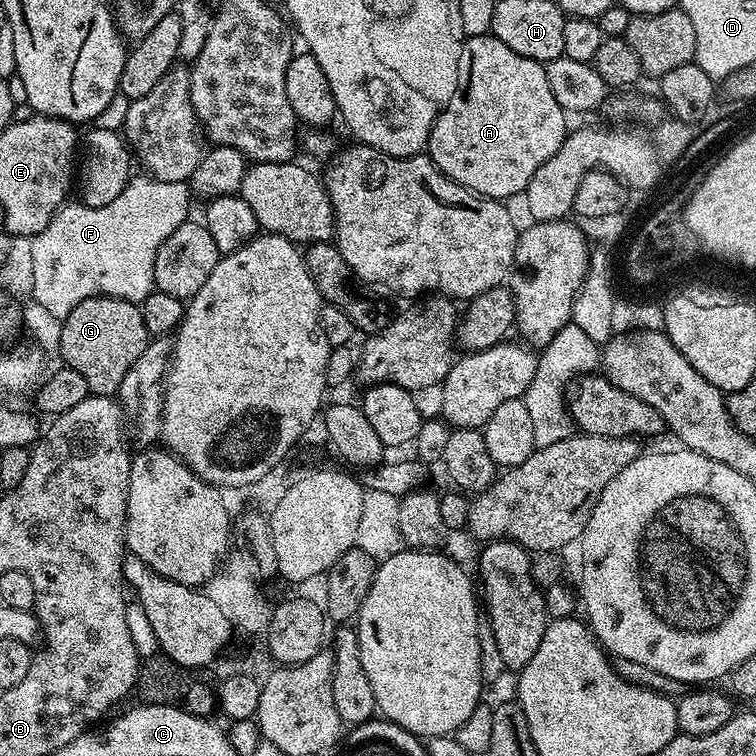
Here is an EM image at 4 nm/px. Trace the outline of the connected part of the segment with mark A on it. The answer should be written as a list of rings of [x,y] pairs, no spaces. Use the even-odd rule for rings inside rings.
[[[494,35],[468,36],[458,58],[456,93],[434,122],[426,152],[440,173],[450,177],[455,184],[469,188],[487,200],[508,202],[511,196],[519,197],[523,193],[542,162],[554,158],[558,146],[562,146],[570,131],[567,119],[564,108],[558,106],[550,91],[550,82],[546,82],[544,65],[522,58],[522,54],[514,54],[506,42]]]

